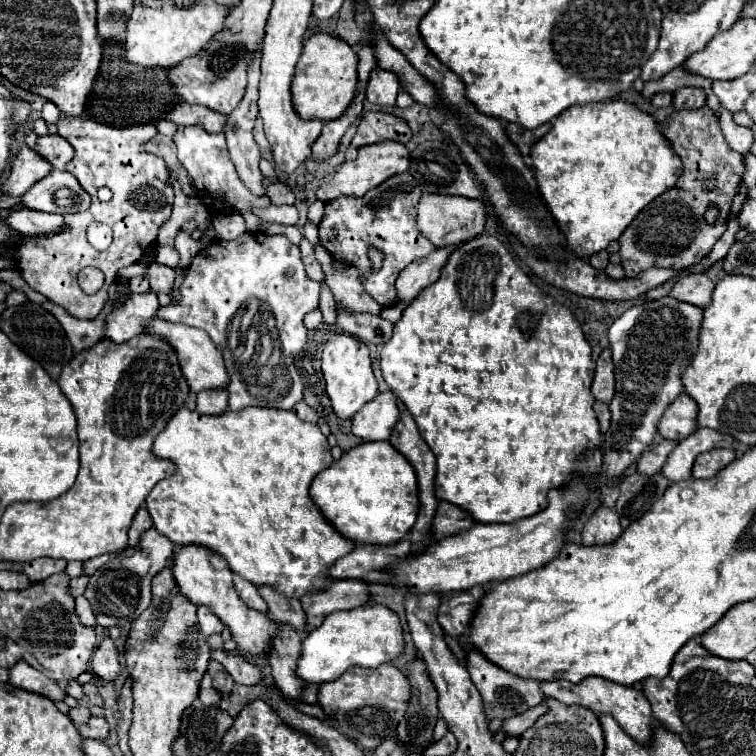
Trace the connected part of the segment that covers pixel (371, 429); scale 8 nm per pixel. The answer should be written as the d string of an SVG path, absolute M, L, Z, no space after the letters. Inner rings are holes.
M378 393L352 417L352 433L362 441L388 441L394 423L398 423L394 393Z

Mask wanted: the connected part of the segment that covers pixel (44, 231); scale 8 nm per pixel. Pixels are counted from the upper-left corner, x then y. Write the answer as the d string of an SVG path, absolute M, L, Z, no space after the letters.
M18 209L6 217L6 223L10 229L18 231L20 235L34 237L34 235L48 235L48 233L60 231L64 225L64 217L50 215L50 213L38 213L30 209Z

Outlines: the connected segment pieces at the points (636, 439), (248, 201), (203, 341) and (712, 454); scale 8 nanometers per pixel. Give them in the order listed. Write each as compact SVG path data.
M666 295L658 301L644 301L628 309L610 327L608 339L614 359L616 395L610 401L612 425L606 431L604 445L600 449L606 477L600 479L600 483L622 475L652 443L654 435L658 433L658 419L662 417L664 409L682 393L680 373L696 351L700 323L702 309Z
M188 125L188 127L178 127L174 133L174 143L178 147L178 161L180 165L188 171L200 199L216 209L234 209L234 211L250 211L250 205L260 205L266 207L270 205L270 201L266 197L256 197L250 195L250 191L246 189L246 185L238 179L238 173L234 171L234 163L230 161L228 155L228 147L226 147L226 139L224 133L208 133L204 127L200 125Z
M154 315L150 319L150 323L146 323L144 333L166 339L170 343L170 347L178 355L182 375L188 381L188 387L190 387L192 393L198 393L202 389L216 389L216 387L228 385L228 373L226 373L226 367L224 367L224 361L222 361L222 353L218 351L218 347L214 347L214 343L206 335L206 331L190 327L190 325L182 325L182 323L170 323L170 321L164 321L164 319Z
M712 449L696 457L692 475L694 479L712 479L716 477L728 463L736 459L732 449Z

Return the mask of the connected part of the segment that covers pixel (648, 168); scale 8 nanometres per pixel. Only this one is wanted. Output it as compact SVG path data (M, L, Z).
M624 101L588 103L586 107L572 107L570 111L564 111L554 121L552 129L532 145L530 157L532 171L538 181L538 193L560 231L566 235L568 247L580 259L592 257L616 241L638 211L642 211L650 199L656 199L662 191L674 187L674 181L682 175L682 161L674 155L670 143L662 139L658 123L648 113Z

